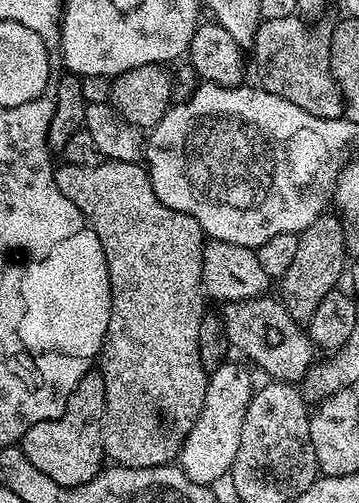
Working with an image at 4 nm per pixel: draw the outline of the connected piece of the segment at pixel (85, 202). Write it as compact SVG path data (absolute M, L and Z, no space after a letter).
M102 159L95 166L75 166L62 163L53 173L57 188L67 199L75 202L75 206L85 217L88 227L93 227L92 235L101 243L101 249L109 271L109 293L111 294L111 314L105 335L105 343L101 346L99 371L105 383L105 415L101 425L101 447L104 455L109 456L114 465L123 468L163 468L172 465L181 455L181 447L185 445L191 426L199 418L205 405L205 391L209 385L207 369L199 356L199 322L207 315L207 297L201 286L201 253L207 243L207 237L201 231L199 222L179 210L171 210L171 206L163 206L155 194L149 181L148 171L137 162L119 162Z

